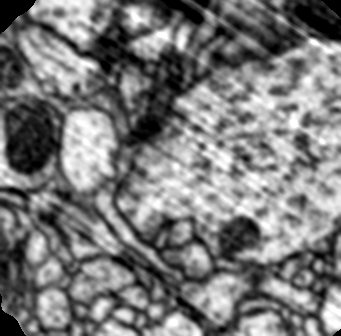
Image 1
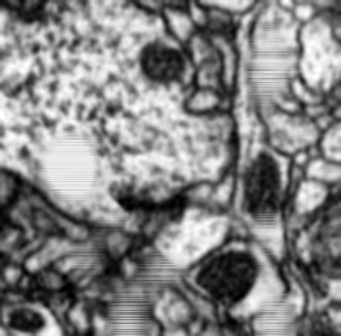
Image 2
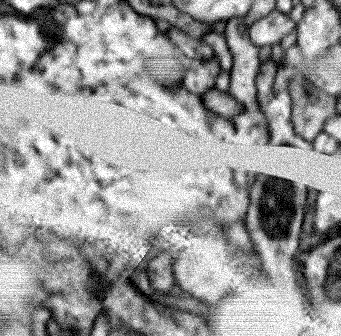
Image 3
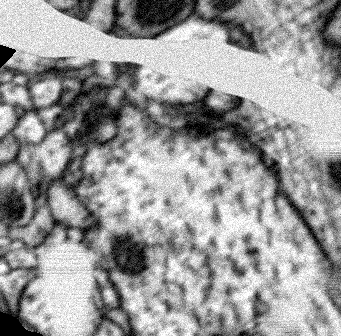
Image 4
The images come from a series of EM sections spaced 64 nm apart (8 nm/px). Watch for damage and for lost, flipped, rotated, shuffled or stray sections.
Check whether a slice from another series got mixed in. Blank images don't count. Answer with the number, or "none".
none

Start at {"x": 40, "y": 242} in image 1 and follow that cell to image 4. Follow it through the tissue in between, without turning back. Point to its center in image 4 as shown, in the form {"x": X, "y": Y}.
{"x": 44, "y": 92}

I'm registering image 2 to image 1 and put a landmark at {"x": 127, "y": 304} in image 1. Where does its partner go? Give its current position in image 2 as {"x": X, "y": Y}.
{"x": 285, "y": 94}

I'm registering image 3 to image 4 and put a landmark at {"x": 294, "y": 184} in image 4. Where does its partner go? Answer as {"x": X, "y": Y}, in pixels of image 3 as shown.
{"x": 67, "y": 256}

